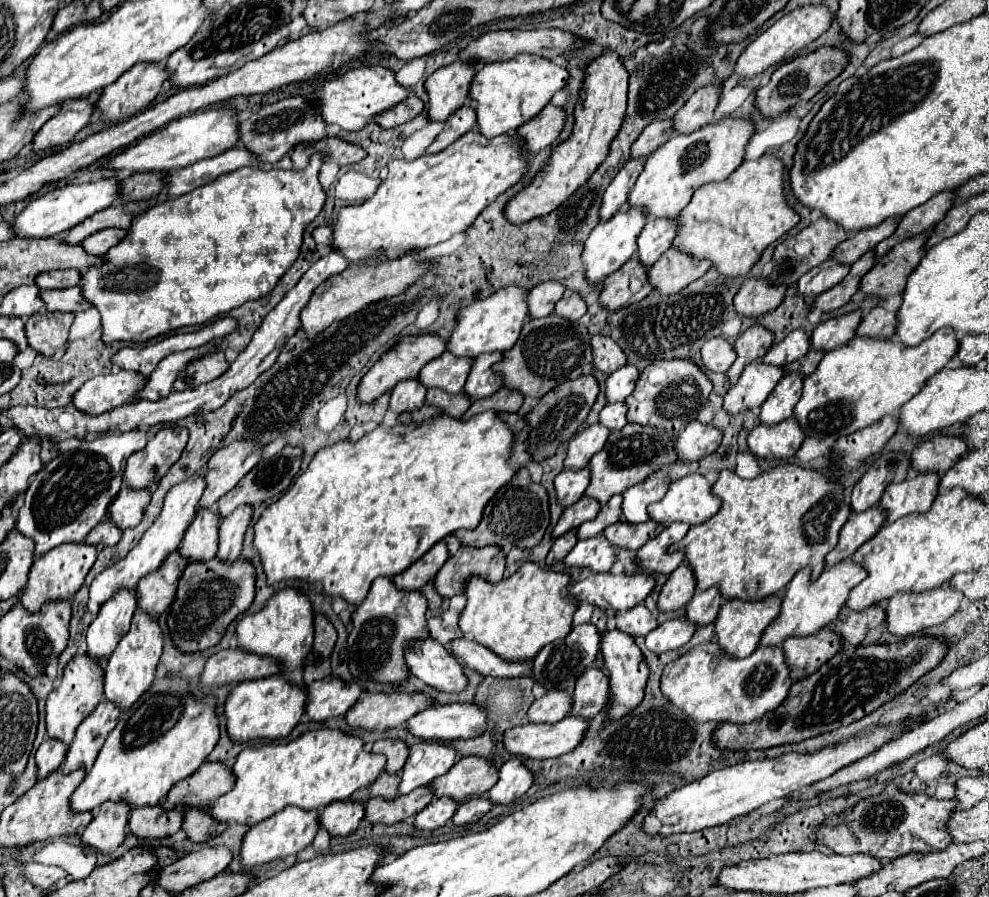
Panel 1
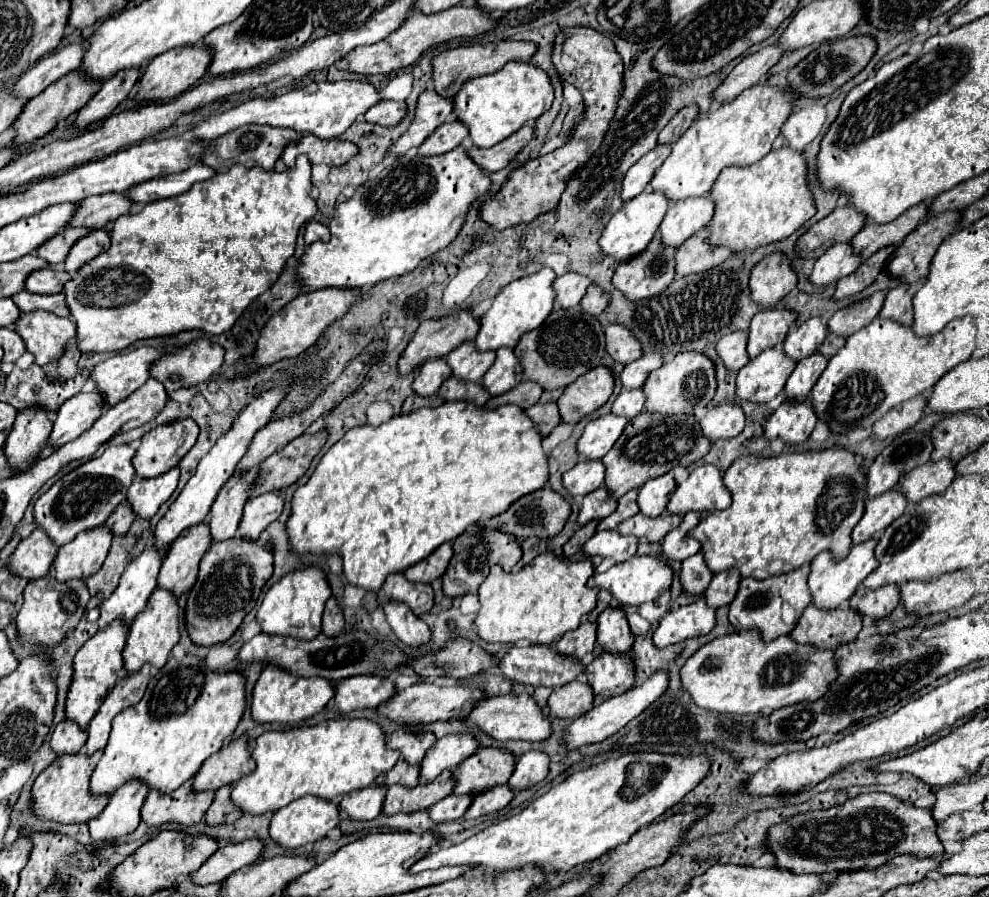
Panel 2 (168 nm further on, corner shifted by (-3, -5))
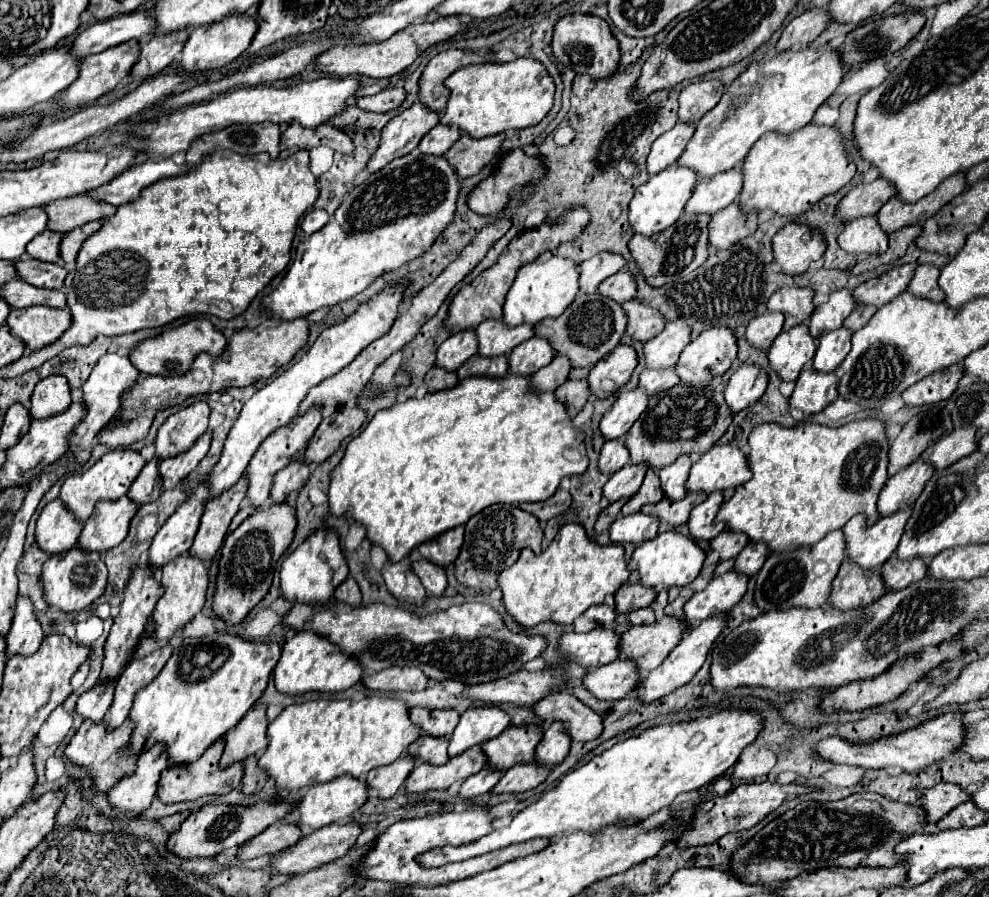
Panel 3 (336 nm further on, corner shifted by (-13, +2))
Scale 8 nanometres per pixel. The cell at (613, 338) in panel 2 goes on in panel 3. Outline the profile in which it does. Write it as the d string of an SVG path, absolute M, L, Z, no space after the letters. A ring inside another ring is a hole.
M639 298L635 300L627 300L623 304L625 312L627 312L627 318L629 318L629 324L627 324L627 334L633 338L633 340L639 340L639 342L647 342L651 336L659 334L665 326L665 318L659 310L643 304Z

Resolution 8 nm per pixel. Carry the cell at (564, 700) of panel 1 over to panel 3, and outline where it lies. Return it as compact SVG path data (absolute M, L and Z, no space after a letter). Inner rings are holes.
M619 658L611 664L605 664L585 676L585 686L591 694L601 700L615 700L625 698L641 684L641 674L635 668L635 660Z

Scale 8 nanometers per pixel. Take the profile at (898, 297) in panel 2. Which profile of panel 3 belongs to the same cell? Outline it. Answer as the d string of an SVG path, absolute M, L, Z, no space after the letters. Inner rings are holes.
M931 264L917 266L915 276L909 282L909 292L915 296L923 296L923 298L931 298L935 302L941 302L945 296L937 284L939 274L941 274L941 270L937 266L931 266Z

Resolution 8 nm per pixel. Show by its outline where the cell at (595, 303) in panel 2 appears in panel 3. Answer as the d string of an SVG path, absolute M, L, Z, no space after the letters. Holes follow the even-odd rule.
M621 270L621 272L605 278L599 284L599 292L603 292L603 296L611 296L611 300L623 304L635 296L637 282L627 270Z

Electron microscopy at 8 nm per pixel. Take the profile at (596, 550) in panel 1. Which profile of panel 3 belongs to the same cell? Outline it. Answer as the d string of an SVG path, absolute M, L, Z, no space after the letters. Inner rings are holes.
M635 512L629 516L619 516L611 526L611 542L641 544L657 536L657 526L659 518L653 514Z

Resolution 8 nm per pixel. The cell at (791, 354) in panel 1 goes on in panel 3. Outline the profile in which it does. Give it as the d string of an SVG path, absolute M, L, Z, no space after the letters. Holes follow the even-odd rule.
M849 288L831 292L829 300L825 304L821 304L819 308L815 308L815 312L809 320L811 334L815 338L821 338L823 334L837 330L843 324L843 320L851 314L853 308L855 308L855 298Z

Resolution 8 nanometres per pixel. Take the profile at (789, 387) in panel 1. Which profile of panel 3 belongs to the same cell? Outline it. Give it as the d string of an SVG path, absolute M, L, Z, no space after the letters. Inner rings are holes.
M841 326L833 332L827 332L819 338L819 346L813 358L813 368L815 370L835 370L851 350L851 336L853 330Z

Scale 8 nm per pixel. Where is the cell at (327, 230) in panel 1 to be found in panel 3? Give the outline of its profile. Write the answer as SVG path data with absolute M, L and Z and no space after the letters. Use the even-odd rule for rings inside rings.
M309 210L303 218L303 224L301 224L301 230L305 236L321 230L325 224L329 222L329 214L325 210Z

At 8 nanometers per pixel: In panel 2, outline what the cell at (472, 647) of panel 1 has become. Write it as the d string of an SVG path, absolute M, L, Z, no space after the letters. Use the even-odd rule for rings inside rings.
M509 647L495 657L505 679L533 687L561 687L585 669L581 663L565 663L551 647Z

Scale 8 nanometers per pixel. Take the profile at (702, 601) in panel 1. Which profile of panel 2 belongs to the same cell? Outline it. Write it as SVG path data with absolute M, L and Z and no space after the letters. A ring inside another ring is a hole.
M723 571L721 575L715 575L705 591L707 605L715 609L729 605L739 589L739 581L741 577L737 575L737 571Z

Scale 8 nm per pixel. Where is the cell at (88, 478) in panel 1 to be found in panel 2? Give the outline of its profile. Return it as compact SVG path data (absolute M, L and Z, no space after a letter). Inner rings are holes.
M109 445L101 457L93 457L81 463L77 469L65 473L57 479L49 491L45 491L33 505L35 525L47 533L47 537L57 545L65 545L75 539L77 533L95 529L107 521L107 517L121 505L127 497L127 489L133 481L131 459L135 455L133 445Z

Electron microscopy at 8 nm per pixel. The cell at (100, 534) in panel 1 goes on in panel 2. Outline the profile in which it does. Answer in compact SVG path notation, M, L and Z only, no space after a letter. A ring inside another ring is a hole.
M123 503L123 505L117 507L117 511L113 511L113 515L107 519L105 527L109 527L109 531L113 535L125 535L129 531L133 519L135 519L133 511L129 511L129 505Z

